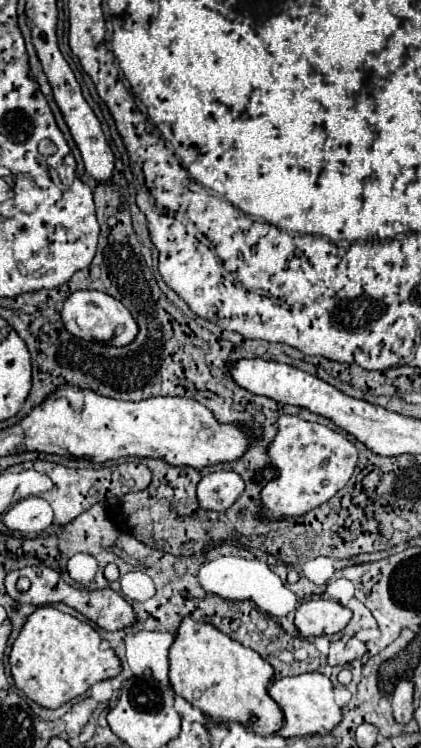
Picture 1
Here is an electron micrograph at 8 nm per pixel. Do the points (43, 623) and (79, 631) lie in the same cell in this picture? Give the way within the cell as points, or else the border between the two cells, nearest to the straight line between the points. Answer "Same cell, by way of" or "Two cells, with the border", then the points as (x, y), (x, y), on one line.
Same cell, by way of (65, 640)

